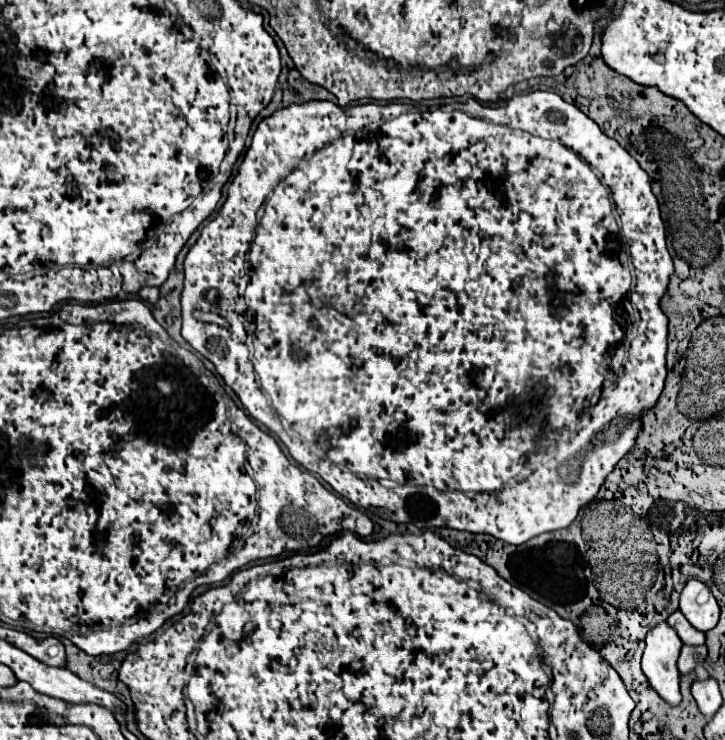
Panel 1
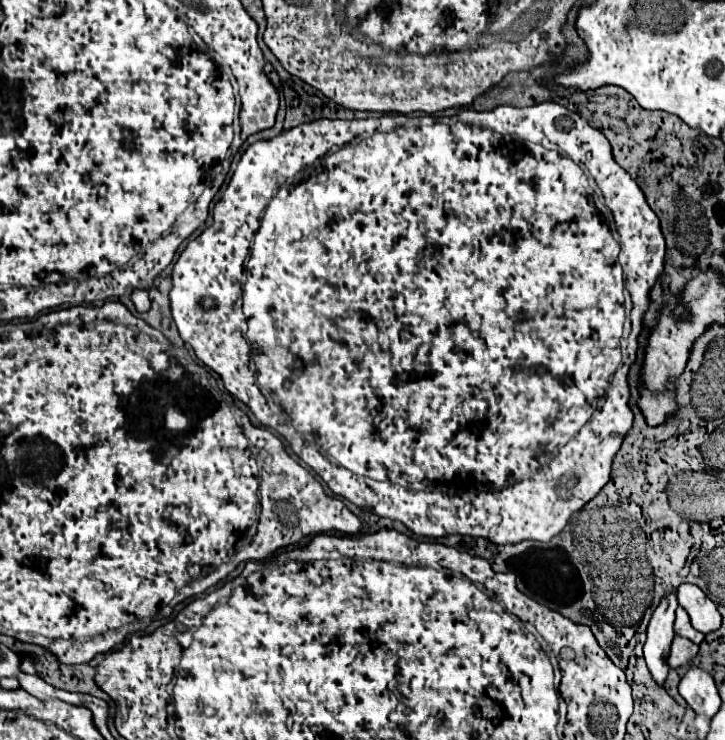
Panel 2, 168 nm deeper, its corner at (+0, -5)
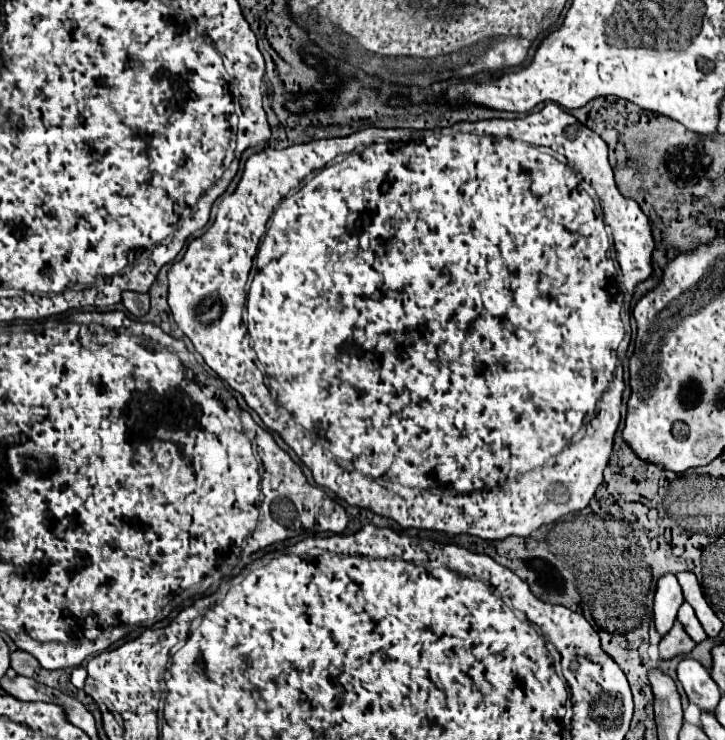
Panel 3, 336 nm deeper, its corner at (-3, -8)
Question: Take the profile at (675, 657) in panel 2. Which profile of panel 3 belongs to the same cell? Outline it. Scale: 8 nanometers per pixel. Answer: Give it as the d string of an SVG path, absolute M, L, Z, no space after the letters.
M676 621L674 627L670 629L670 633L666 633L666 637L660 639L658 645L658 653L662 659L672 659L676 655L688 655L694 649L694 641L688 637L688 633L682 629L682 623Z

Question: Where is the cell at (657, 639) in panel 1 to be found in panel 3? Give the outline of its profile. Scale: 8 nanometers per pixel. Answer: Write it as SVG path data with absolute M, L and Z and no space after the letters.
M666 573L658 579L656 595L654 595L654 619L656 619L656 629L660 635L666 635L676 619L676 613L682 605L682 589L678 585L676 575Z

